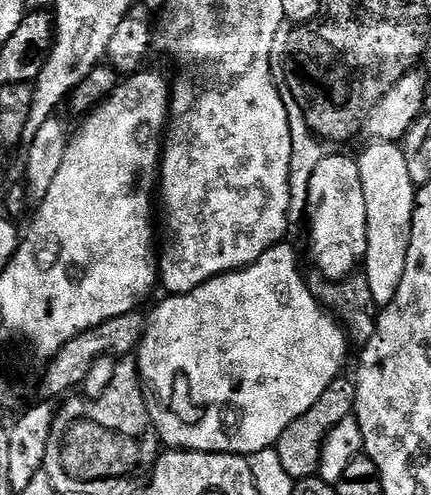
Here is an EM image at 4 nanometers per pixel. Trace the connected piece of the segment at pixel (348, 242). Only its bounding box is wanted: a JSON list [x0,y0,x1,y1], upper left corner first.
[307,152,367,282]

